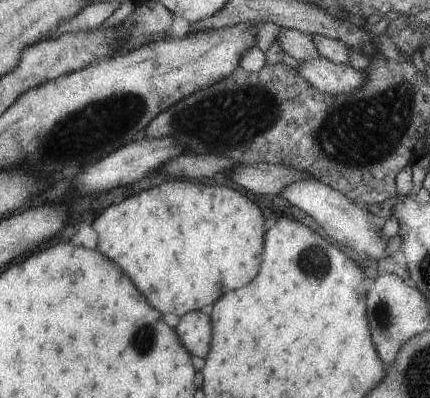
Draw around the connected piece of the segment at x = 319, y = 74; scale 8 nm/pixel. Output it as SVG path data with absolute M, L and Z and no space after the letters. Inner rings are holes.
M323 55L300 62L296 71L315 88L331 94L348 93L365 82L363 72L331 62Z

